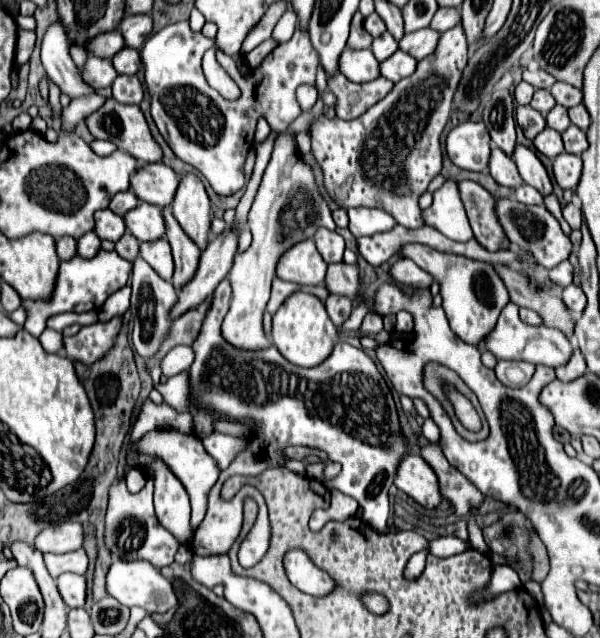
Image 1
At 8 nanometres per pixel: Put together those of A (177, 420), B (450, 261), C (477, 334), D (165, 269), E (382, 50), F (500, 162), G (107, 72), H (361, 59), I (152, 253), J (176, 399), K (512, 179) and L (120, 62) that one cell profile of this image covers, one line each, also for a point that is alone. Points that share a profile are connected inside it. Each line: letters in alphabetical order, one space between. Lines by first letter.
A
B C
D I
E
F K
G
H
J
L

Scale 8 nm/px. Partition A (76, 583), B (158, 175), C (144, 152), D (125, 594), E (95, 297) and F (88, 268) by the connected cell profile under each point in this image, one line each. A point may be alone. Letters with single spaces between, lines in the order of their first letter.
A
B
C
D
E F

